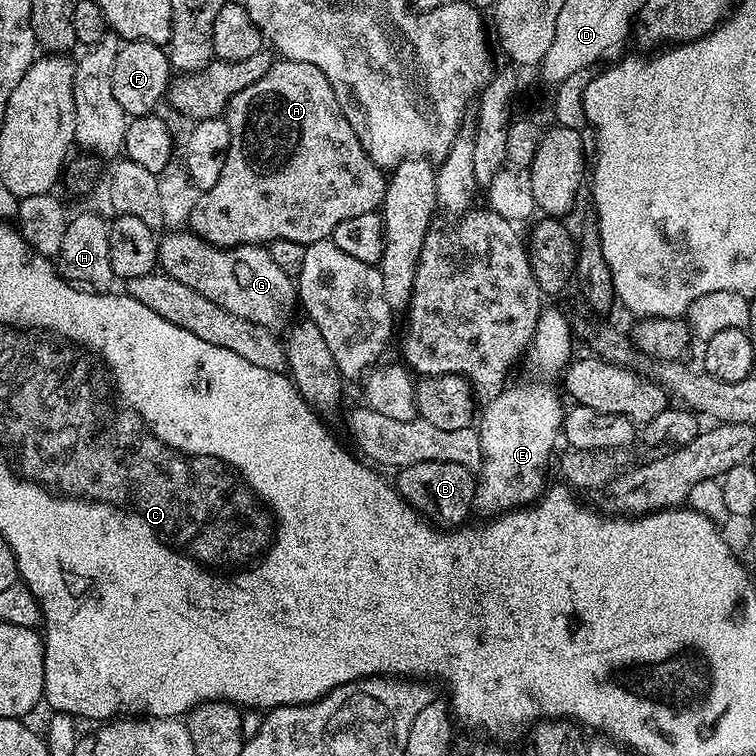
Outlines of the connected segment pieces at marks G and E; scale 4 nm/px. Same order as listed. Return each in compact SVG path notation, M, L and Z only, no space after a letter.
M191 230L183 231L165 231L165 236L159 237L156 250L159 271L182 282L182 286L190 286L190 290L198 290L202 298L210 298L210 302L222 306L222 310L230 310L230 314L246 318L246 322L254 322L258 326L266 326L273 330L280 330L280 327L283 329L289 323L288 315L291 314L292 307L297 307L298 304L298 288L293 277L288 276L286 271L274 262L267 247L243 244L237 248L220 248L216 244L206 242Z
M528 380L525 384L516 384L513 386L505 387L503 392L497 392L495 398L487 401L483 405L484 417L479 417L478 431L480 434L480 445L482 446L482 454L484 455L484 463L480 465L478 469L478 483L476 485L476 502L475 507L480 508L484 512L492 512L488 514L503 514L519 509L521 506L527 506L540 499L546 491L546 483L544 484L544 471L548 468L548 459L552 456L552 451L556 448L556 440L558 444L558 433L561 431L564 423L564 414L566 411L565 405L560 405L561 393L551 388L544 380Z

